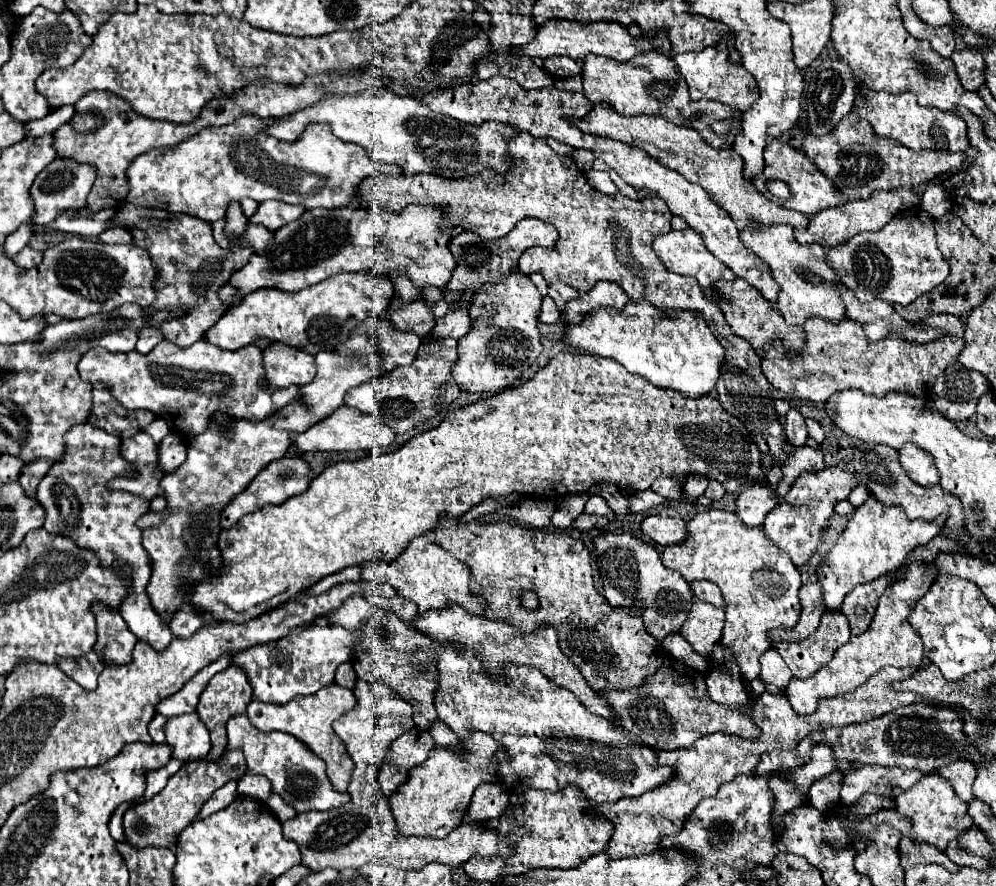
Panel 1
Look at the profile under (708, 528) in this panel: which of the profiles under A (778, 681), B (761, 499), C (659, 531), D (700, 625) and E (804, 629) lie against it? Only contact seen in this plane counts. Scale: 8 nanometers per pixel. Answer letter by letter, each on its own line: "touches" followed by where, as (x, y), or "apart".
A: touches (759, 660)
B: touches (742, 522)
C: touches (681, 541)
D: touches (723, 625)
E: touches (796, 622)

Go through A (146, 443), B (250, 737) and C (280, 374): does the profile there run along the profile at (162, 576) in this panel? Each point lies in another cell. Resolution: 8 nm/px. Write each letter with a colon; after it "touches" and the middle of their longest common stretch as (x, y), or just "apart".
A: touches (160, 484)
B: apart
C: touches (314, 374)

